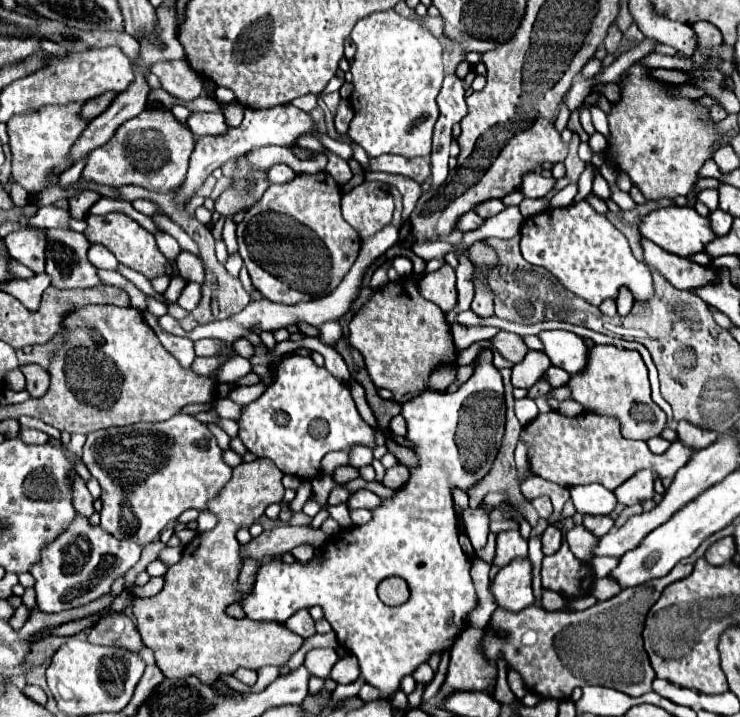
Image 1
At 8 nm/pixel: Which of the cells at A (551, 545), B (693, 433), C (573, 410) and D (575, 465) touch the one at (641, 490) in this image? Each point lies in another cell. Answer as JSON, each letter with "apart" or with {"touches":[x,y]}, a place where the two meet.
{"A":"apart","B":"apart","C":"apart","D":{"touches":[637,472]}}

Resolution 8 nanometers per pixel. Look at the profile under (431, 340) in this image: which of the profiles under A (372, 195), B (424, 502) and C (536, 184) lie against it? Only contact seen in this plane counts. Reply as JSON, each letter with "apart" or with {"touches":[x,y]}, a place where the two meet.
{"A":"apart","B":{"touches":[414,396]},"C":"apart"}

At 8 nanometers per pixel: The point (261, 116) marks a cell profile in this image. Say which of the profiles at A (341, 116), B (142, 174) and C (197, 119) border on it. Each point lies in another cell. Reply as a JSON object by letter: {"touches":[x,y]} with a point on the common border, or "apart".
{"A":"apart","B":{"touches":[188,164]},"C":{"touches":[214,134]}}

